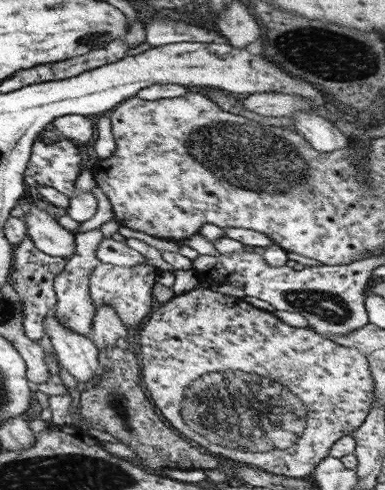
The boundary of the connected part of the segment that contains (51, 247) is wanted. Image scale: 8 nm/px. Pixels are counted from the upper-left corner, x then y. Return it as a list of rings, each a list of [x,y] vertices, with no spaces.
[[[30,202],[30,208],[28,212],[24,212],[23,220],[27,226],[27,236],[30,236],[36,248],[65,259],[74,255],[75,233],[62,227],[43,207]]]

